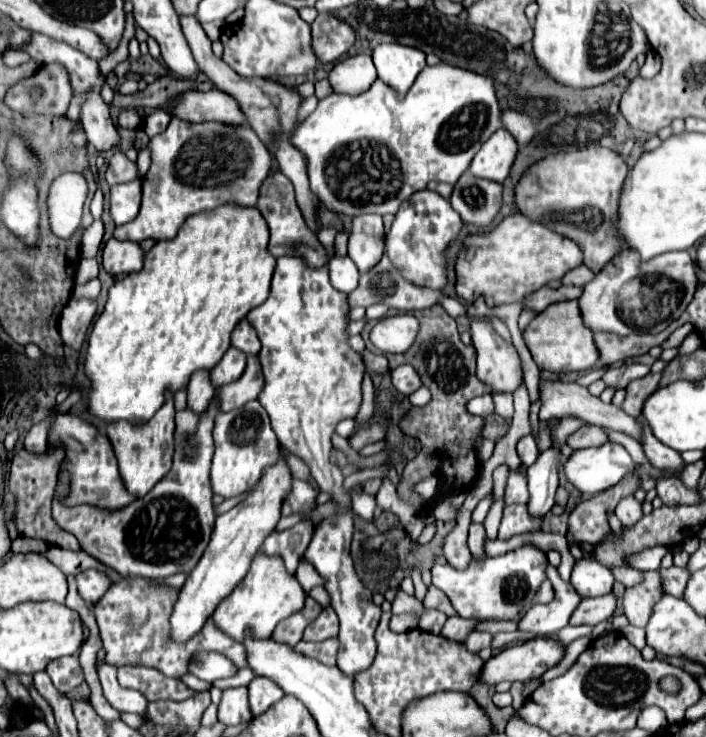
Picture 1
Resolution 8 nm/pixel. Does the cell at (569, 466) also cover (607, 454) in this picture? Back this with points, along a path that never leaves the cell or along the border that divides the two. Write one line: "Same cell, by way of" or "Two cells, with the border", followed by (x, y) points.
Same cell, by way of (588, 461)

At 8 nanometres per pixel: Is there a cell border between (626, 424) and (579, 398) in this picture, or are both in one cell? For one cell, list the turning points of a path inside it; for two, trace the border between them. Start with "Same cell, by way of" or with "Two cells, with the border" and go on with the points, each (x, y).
Same cell, by way of (603, 410)

